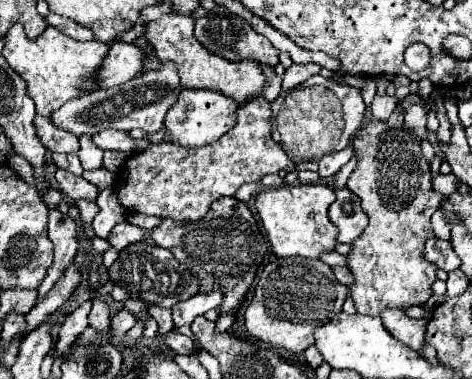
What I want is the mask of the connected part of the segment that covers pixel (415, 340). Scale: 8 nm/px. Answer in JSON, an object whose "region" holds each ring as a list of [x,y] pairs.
{"region":[[[384,310],[380,314],[386,330],[400,342],[404,342],[408,348],[422,352],[426,340],[424,340],[424,330],[428,320],[414,320],[406,316],[402,310]]]}

